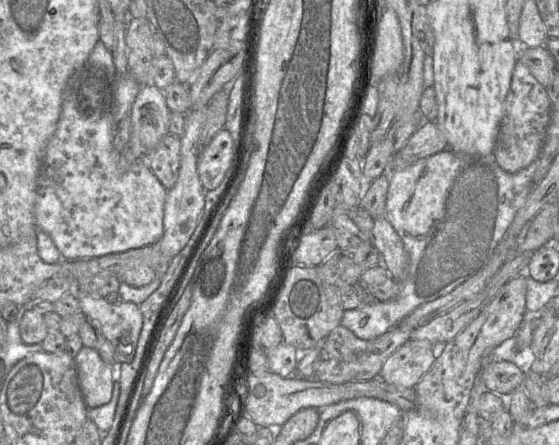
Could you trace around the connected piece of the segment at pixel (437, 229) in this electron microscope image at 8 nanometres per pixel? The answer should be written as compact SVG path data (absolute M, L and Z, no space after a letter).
M447 147L447 149L437 154L418 160L404 170L388 174L390 175L390 184L387 194L385 217L389 220L389 222L392 224L393 228L401 238L404 248L409 256L409 265L403 278L397 281L399 284L399 293L394 299L385 302L375 301L373 303L361 305L356 309L344 310L341 325L348 328L358 338L362 340L371 340L377 338L378 336L381 336L388 332L391 328L397 326L401 320L411 314L419 306L434 301L444 295L447 295L448 293L452 292L456 287L480 272L490 261L495 248L503 239L517 212L521 209L521 207L523 207L529 195L533 191L533 177L539 167L539 163L540 160L538 156L526 168L516 173L508 173L499 166L493 153L488 155L459 154Z

